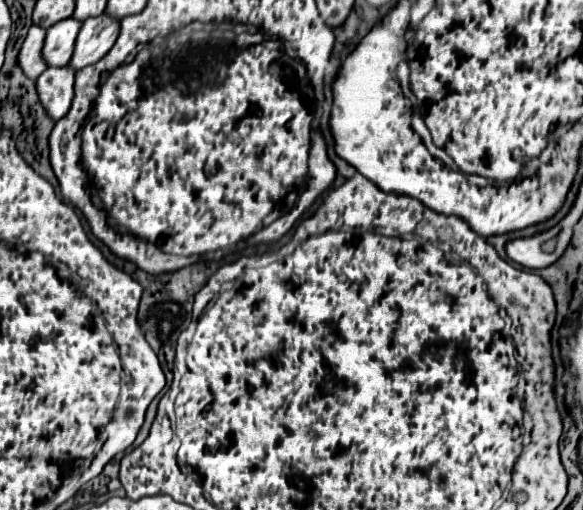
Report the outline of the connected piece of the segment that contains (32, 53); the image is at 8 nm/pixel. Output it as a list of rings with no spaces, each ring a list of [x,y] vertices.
[[[32,25],[28,29],[28,35],[26,35],[26,39],[24,39],[22,47],[20,47],[20,53],[18,53],[18,65],[22,67],[22,71],[30,79],[38,77],[48,67],[42,61],[42,55],[40,55],[40,49],[42,49],[42,43],[44,43],[44,35],[46,35],[46,31],[42,27]]]

